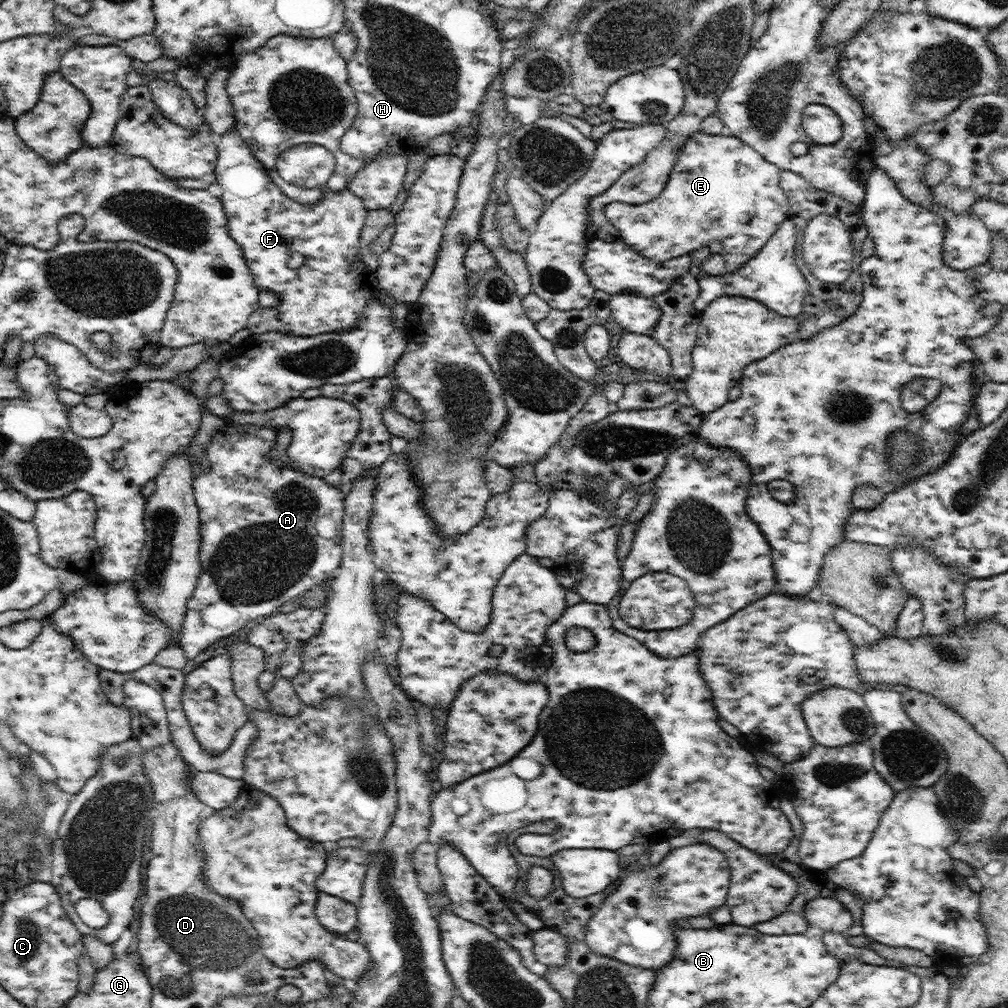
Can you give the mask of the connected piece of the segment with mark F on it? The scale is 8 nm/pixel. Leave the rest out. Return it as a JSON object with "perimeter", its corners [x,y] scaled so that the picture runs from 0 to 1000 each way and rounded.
{"perimeter":[[[235,127],[223,131],[215,143],[214,180],[220,188],[219,203],[225,214],[228,235],[240,246],[245,263],[258,287],[272,289],[278,296],[276,307],[256,306],[246,316],[250,332],[281,329],[292,333],[313,333],[324,329],[352,326],[367,295],[374,290],[372,269],[368,269],[356,253],[357,228],[365,208],[349,189],[327,189],[312,204],[300,204],[283,194],[268,178],[265,168],[252,155]]]}

